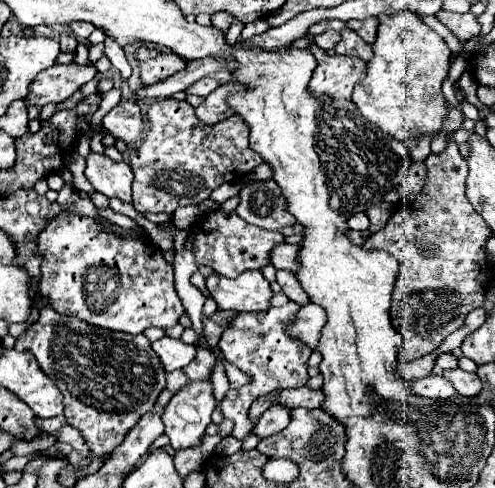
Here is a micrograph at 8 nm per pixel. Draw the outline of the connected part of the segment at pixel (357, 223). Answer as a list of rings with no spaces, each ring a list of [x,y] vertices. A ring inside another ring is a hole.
[[[359,212],[347,220],[347,226],[353,230],[367,230],[369,228],[369,218],[365,212]]]

